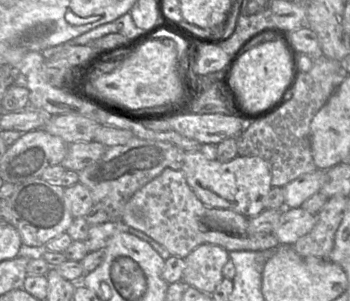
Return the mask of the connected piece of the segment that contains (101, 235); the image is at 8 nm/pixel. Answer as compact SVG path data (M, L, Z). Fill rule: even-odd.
M109 220L105 223L91 226L88 237L84 241L88 252L90 253L105 248L109 239L120 232L130 233L146 241L164 260L172 256L161 244L145 233L128 226L122 220Z

